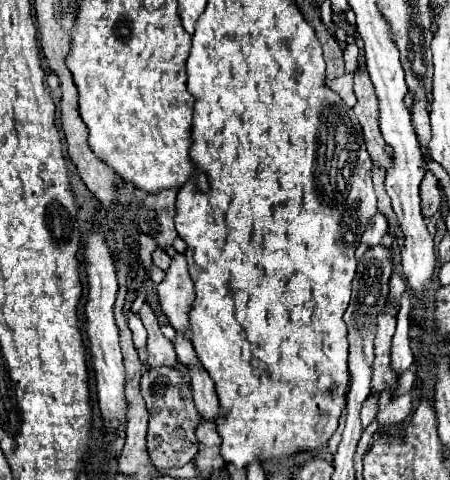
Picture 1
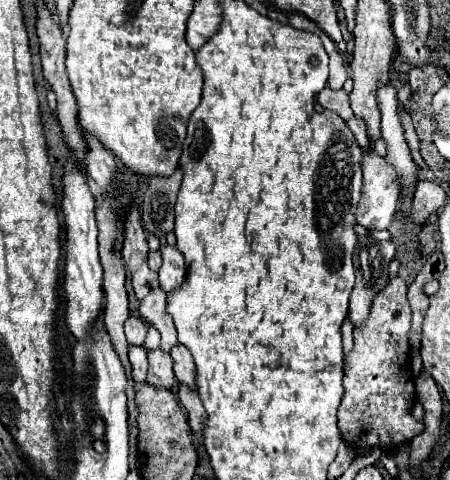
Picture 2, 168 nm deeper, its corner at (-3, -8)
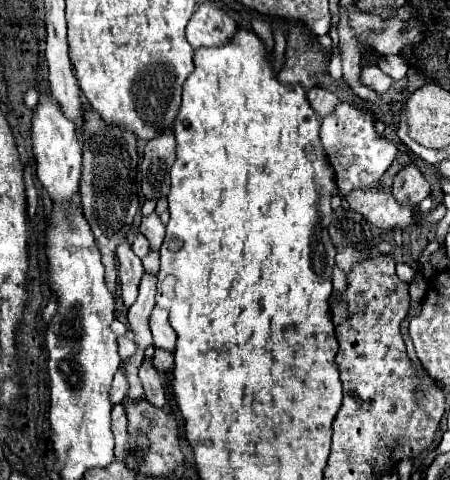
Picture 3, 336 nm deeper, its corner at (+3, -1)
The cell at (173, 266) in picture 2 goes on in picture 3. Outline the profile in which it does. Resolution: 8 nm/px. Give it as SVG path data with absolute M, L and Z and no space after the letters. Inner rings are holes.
M152 213L146 219L142 219L140 231L142 231L142 235L146 235L146 239L150 243L150 249L160 251L162 241L164 241L164 225L160 223L160 217L156 213Z

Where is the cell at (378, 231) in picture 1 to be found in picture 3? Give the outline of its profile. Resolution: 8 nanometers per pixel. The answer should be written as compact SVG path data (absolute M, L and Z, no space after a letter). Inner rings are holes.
M340 103L334 109L334 113L330 113L328 117L322 119L320 137L322 137L324 149L330 157L330 163L336 171L338 189L344 199L348 193L352 193L356 189L362 189L362 191L376 189L378 183L382 181L384 173L388 171L390 163L396 157L396 145L374 131L374 123L372 123L370 115L358 111L356 107L352 107L348 103Z

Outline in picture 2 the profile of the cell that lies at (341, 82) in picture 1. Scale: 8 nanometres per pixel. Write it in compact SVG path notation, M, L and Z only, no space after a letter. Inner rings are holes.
M324 88L318 96L316 96L316 102L326 108L326 110L334 110L342 120L350 120L354 116L352 108L350 108L350 98L346 96L344 90L330 90L330 88Z

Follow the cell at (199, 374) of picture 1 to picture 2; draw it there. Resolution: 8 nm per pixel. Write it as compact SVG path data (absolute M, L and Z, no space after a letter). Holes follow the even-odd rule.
M176 344L170 350L170 356L172 356L172 362L174 362L176 380L184 382L184 384L192 384L192 388L196 388L196 382L194 382L194 368L196 368L196 364L194 364L192 354L188 352L188 348L184 344Z

